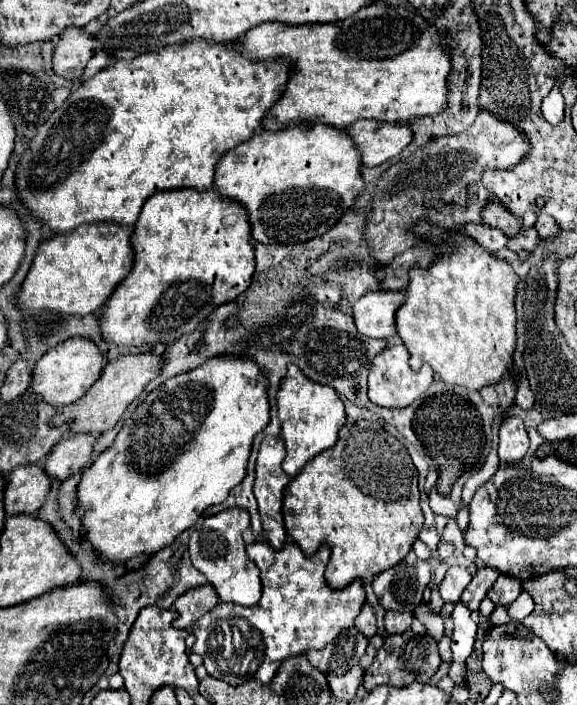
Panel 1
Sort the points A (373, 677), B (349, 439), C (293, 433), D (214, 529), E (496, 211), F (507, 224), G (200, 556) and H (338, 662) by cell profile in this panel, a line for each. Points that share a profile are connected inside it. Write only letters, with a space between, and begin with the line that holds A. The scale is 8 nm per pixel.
A
B
C
D G
E F
H

